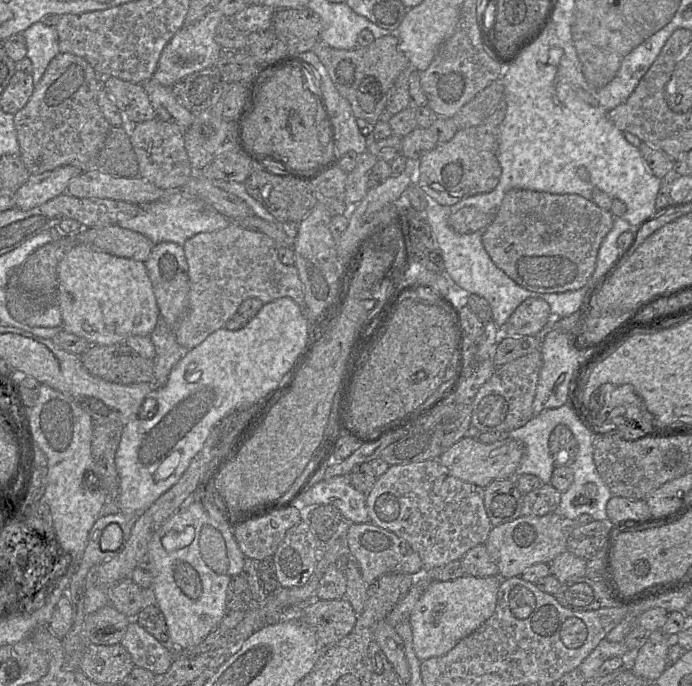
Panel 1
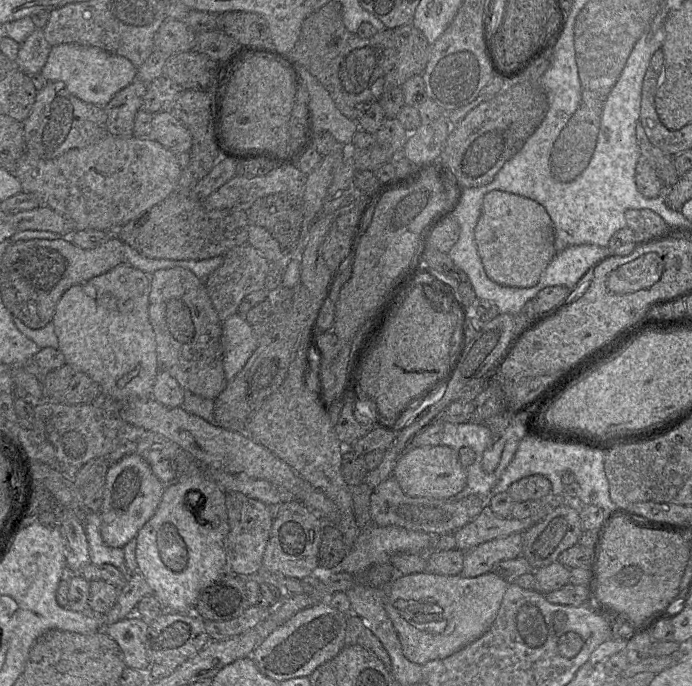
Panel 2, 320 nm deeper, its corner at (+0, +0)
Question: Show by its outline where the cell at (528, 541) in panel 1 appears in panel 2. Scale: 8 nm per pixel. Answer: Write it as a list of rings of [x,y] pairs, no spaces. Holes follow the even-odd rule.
[[[513,533],[506,537],[498,537],[481,543],[465,553],[460,575],[476,577],[490,572],[492,567],[503,560],[513,559],[521,555],[522,533]]]

